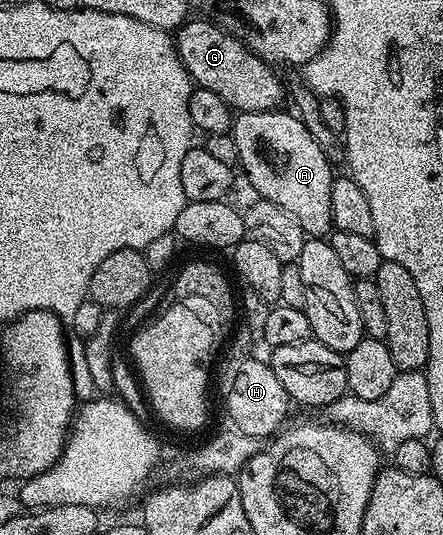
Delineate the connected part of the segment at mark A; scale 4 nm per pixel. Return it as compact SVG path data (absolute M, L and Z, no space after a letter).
M281 108L238 113L232 119L231 133L240 169L255 184L262 199L290 213L306 235L328 235L333 225L331 184L335 167L327 160L323 148L315 144L315 136L307 132L302 122Z

